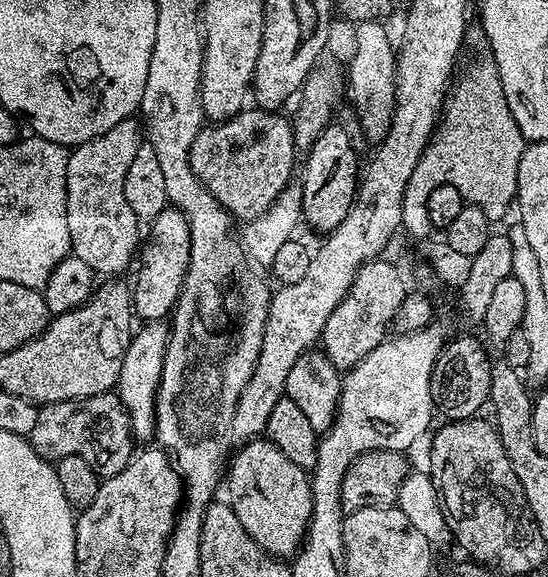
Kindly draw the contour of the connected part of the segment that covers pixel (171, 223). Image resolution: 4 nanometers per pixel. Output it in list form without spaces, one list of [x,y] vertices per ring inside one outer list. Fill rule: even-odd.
[[[168,206],[156,214],[154,220],[149,221],[150,237],[145,237],[140,248],[140,260],[142,258],[142,269],[138,272],[138,277],[132,280],[132,312],[135,317],[139,316],[142,322],[162,322],[173,313],[174,303],[178,301],[178,295],[182,289],[182,283],[188,270],[190,261],[190,223],[188,218],[180,209]]]

